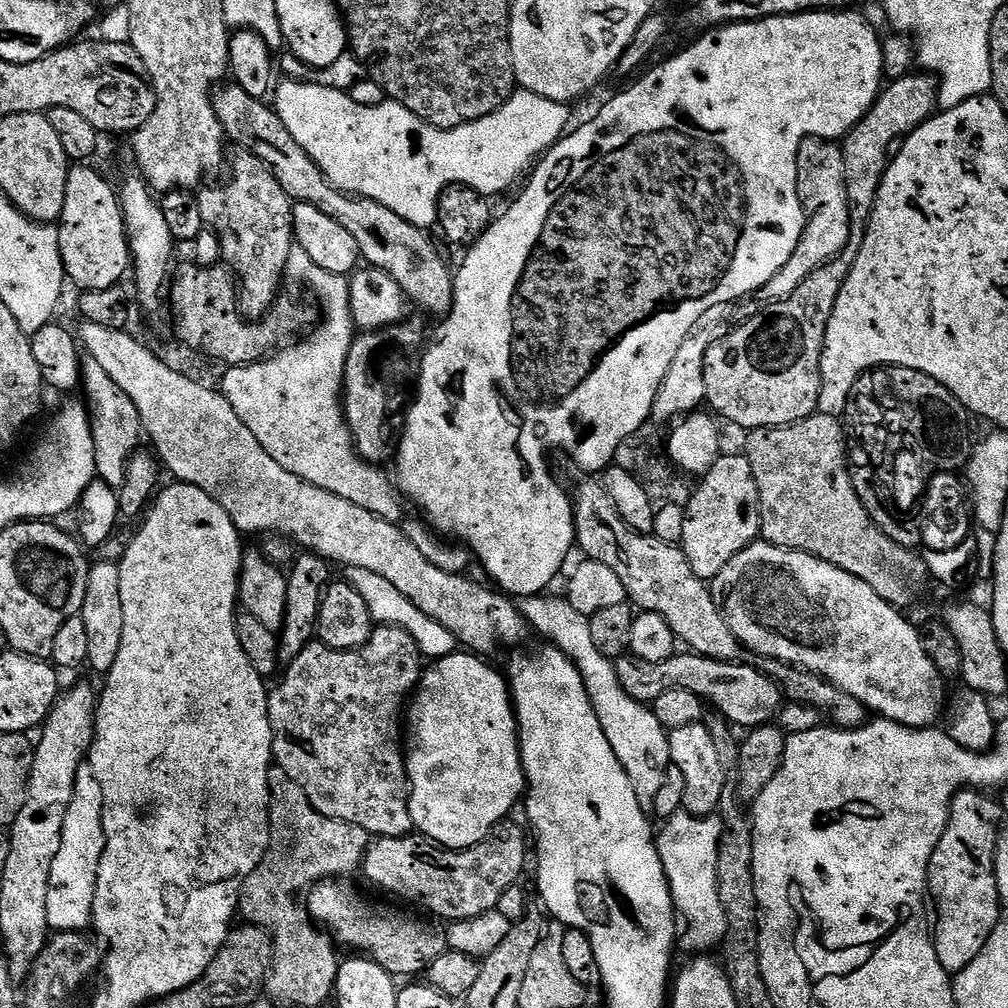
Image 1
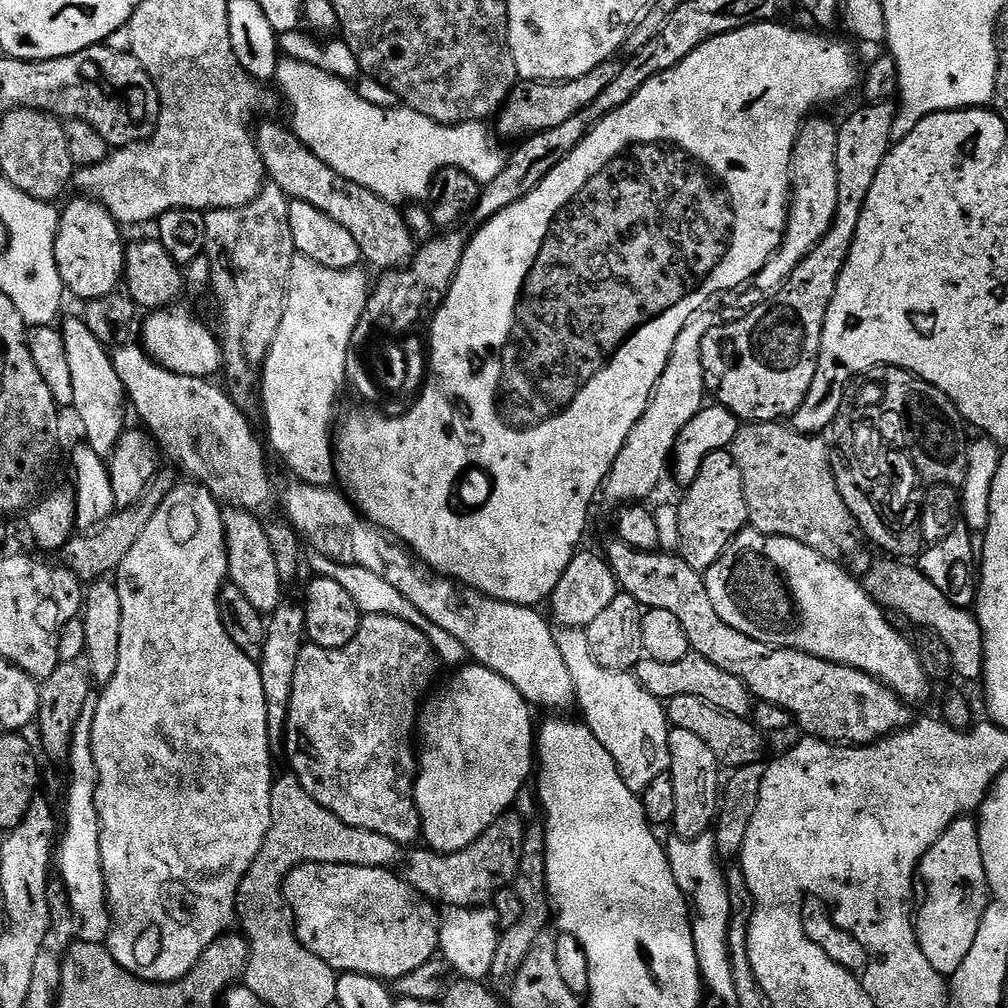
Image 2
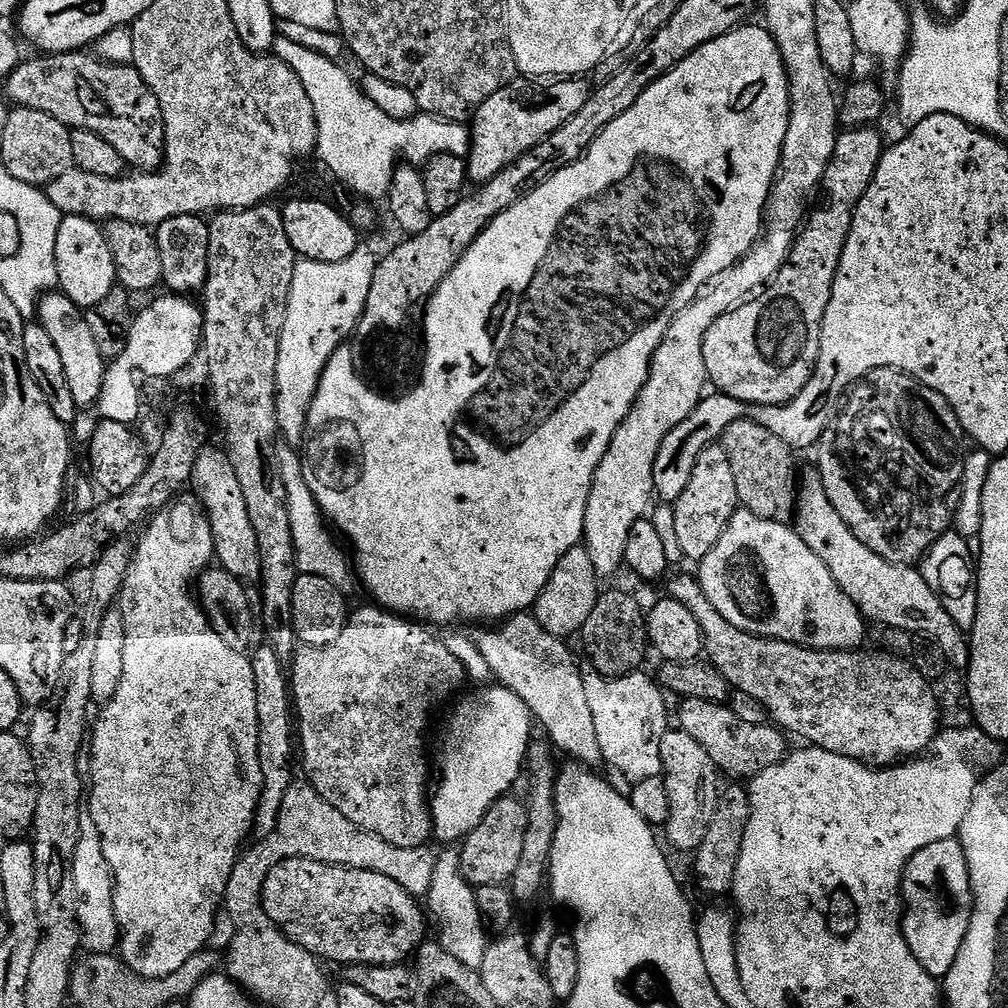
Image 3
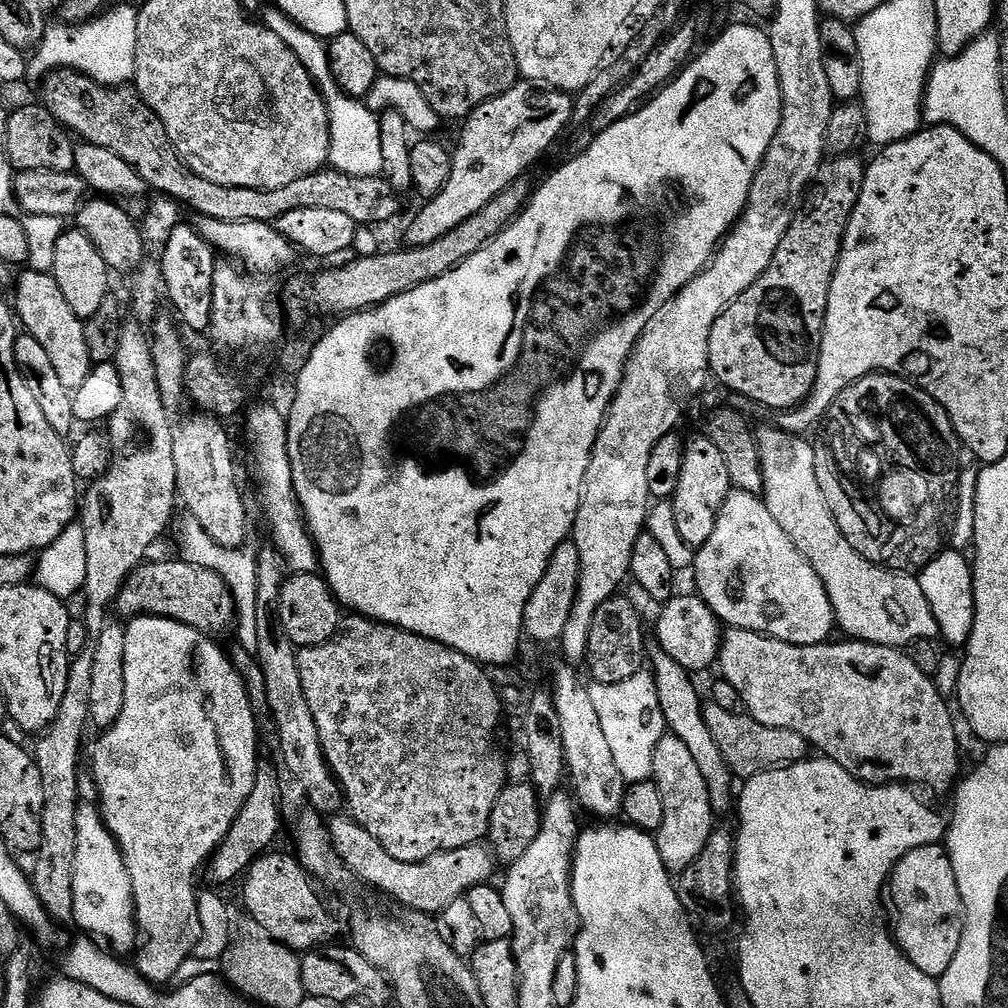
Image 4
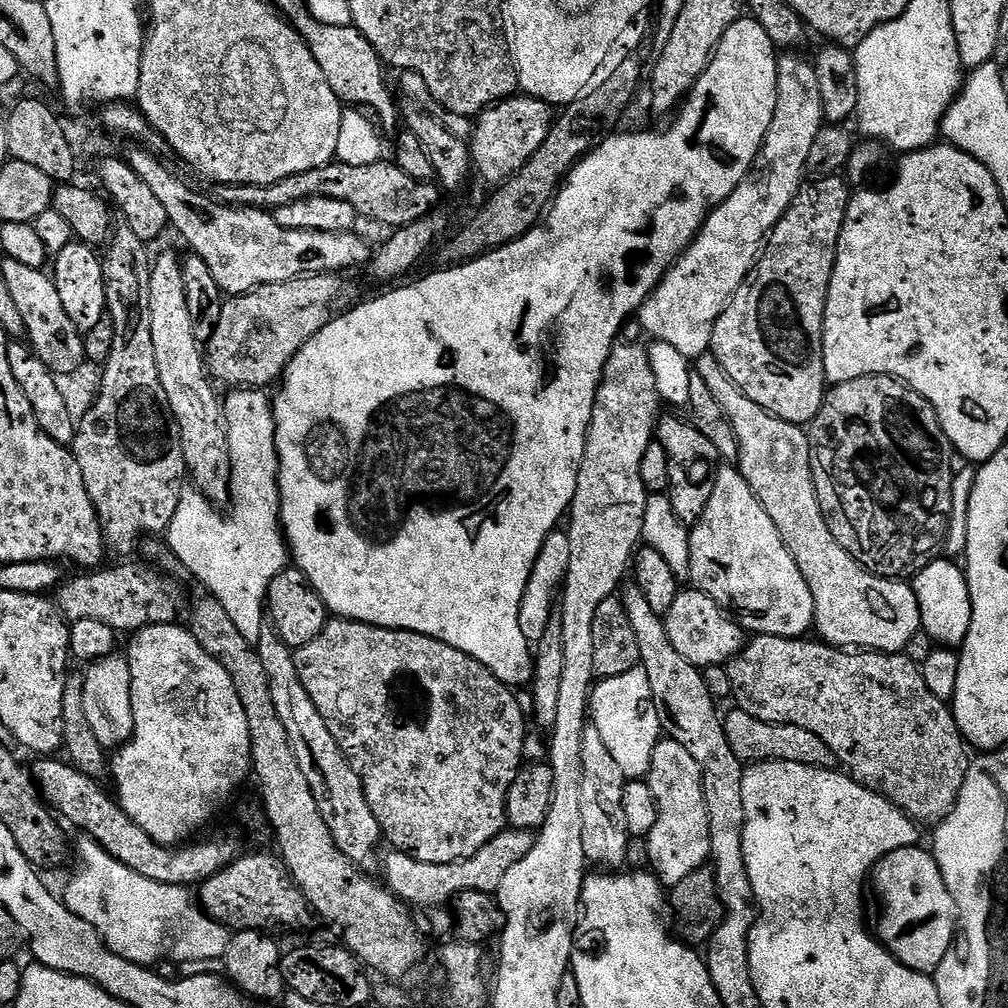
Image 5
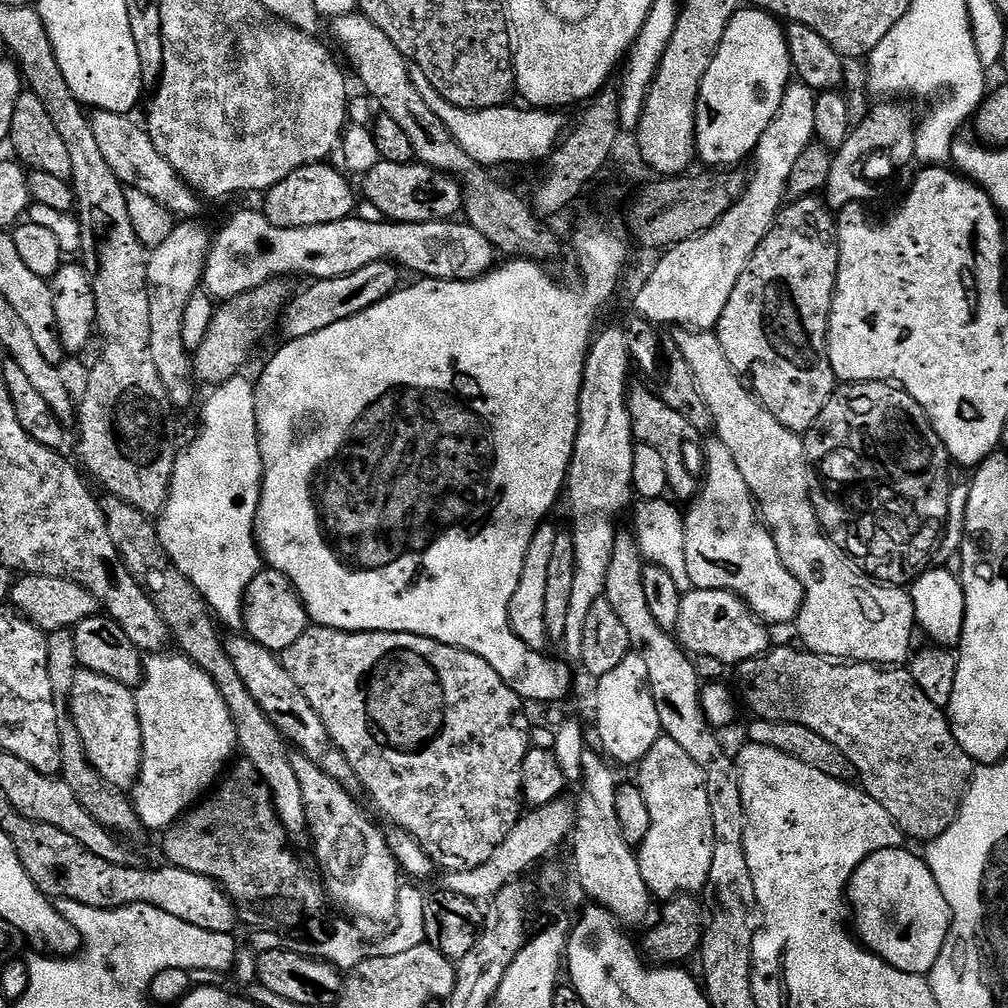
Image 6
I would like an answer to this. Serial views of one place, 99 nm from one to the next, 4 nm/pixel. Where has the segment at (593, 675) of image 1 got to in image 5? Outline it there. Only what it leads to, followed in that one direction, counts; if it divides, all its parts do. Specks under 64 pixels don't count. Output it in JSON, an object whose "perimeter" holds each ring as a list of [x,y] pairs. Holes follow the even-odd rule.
{"perimeter":[[[638,666],[634,670],[626,670],[626,674],[618,674],[614,678],[600,680],[593,687],[590,697],[590,720],[602,735],[603,742],[609,747],[614,762],[621,767],[625,779],[643,779],[649,771],[654,746],[662,738],[663,731],[650,694],[650,678],[646,678],[646,670]]]}

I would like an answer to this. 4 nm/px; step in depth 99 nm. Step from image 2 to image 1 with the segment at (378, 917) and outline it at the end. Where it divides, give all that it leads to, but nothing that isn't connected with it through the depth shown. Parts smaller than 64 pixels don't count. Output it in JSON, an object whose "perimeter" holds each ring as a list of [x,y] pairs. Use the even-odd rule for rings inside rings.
{"perimeter":[[[333,878],[331,880],[317,880],[316,883],[311,885],[311,887],[309,887],[306,892],[306,897],[308,896],[308,912],[310,915],[313,916],[314,919],[317,920],[313,921],[315,921],[315,923],[319,925],[321,929],[327,930],[330,933],[330,936],[331,936],[330,931],[332,931],[333,937],[331,936],[331,939],[335,941],[337,945],[342,946],[342,944],[345,944],[346,947],[353,948],[353,950],[356,951],[353,953],[363,954],[365,957],[367,957],[367,959],[373,960],[374,962],[378,962],[378,966],[382,966],[382,970],[386,970],[388,973],[391,974],[391,976],[393,976],[393,978],[401,978],[400,976],[412,976],[408,978],[419,977],[416,976],[419,974],[419,972],[420,975],[427,973],[429,966],[431,966],[432,963],[434,962],[434,958],[442,958],[442,954],[444,952],[449,951],[448,937],[447,935],[445,935],[443,931],[441,931],[441,929],[439,932],[439,930],[436,929],[434,925],[427,924],[427,922],[424,920],[415,920],[414,917],[407,916],[406,913],[399,912],[399,910],[396,908],[384,908],[381,910],[381,912],[379,912],[379,910],[376,909],[375,906],[372,905],[371,902],[368,901],[367,898],[364,897],[363,894],[360,893],[359,890],[355,888],[354,885],[347,884],[348,882],[349,881],[344,878]]]}

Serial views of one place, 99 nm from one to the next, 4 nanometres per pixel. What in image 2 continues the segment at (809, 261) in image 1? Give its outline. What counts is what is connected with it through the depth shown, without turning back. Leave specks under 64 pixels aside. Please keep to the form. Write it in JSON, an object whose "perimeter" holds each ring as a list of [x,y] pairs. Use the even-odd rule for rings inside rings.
{"perimeter":[[[809,118],[804,121],[800,133],[796,135],[796,145],[792,151],[792,183],[788,205],[788,225],[784,231],[784,241],[780,250],[755,278],[758,286],[768,294],[775,293],[780,285],[792,275],[792,271],[818,246],[818,242],[832,229],[838,210],[838,128],[828,120]]]}

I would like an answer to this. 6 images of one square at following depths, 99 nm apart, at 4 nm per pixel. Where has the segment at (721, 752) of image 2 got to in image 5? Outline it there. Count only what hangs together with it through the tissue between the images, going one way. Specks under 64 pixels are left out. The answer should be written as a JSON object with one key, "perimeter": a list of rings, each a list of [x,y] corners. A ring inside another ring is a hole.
{"perimeter":[[[732,710],[729,716],[723,717],[726,742],[730,742],[730,750],[734,750],[736,757],[748,764],[761,764],[764,760],[778,762],[798,762],[802,766],[811,768],[837,767],[838,761],[834,750],[818,738],[818,734],[810,734],[810,730],[802,730],[802,726],[789,724],[771,724],[762,722],[750,714],[739,710]]]}

